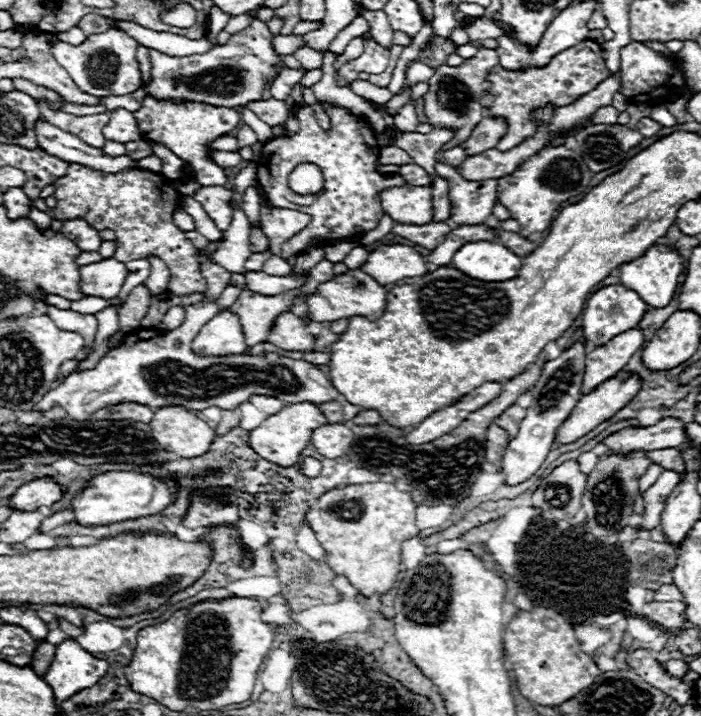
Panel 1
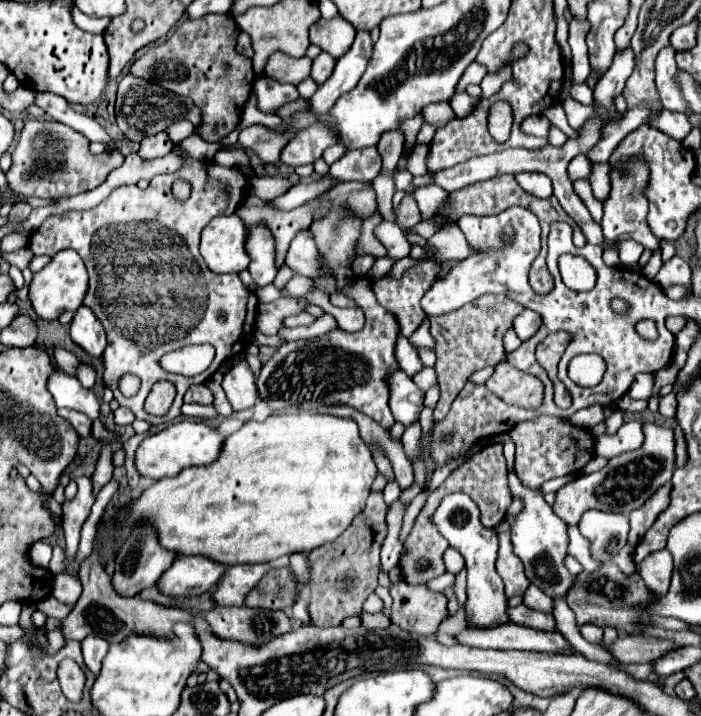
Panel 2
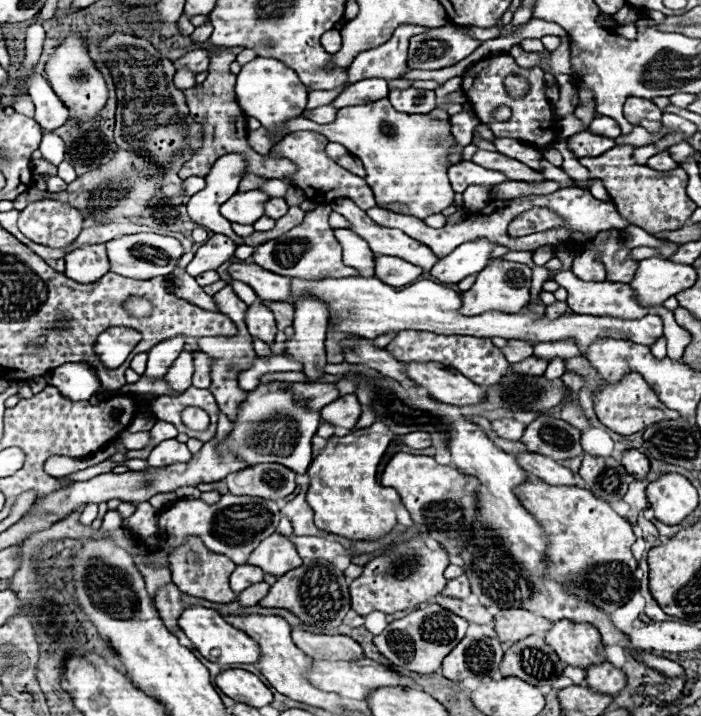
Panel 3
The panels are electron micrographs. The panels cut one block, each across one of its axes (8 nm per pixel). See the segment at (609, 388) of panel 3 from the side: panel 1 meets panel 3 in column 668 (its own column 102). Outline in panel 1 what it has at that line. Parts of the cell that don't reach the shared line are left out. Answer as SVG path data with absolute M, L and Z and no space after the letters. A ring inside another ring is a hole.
M124 402L124 404L102 408L102 410L94 412L92 420L132 420L132 422L148 424L152 420L152 416L154 416L154 410L148 408L148 406Z

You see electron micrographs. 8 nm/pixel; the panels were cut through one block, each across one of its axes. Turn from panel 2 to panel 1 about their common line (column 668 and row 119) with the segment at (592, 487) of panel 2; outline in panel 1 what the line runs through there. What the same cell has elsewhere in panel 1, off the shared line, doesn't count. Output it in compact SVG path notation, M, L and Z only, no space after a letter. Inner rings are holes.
M482 48L476 52L476 56L464 60L460 66L446 66L446 64L438 66L432 78L428 80L428 92L422 98L424 98L424 112L430 124L456 130L456 136L442 146L444 150L460 146L472 134L474 126L482 120L484 106L480 104L480 98L484 96L484 80L486 74L496 66L498 66L496 50Z

